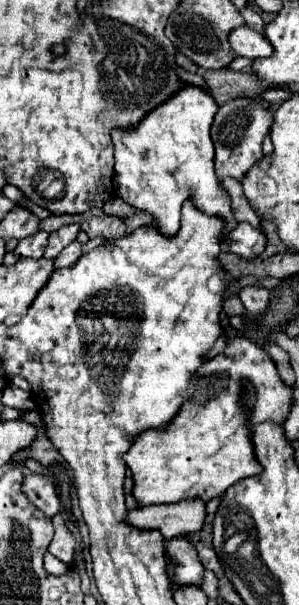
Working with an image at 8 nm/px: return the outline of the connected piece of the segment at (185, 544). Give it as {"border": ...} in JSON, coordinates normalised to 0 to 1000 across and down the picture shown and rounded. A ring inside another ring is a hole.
{"border":[[[599,886],[599,889],[579,889],[572,896],[559,896],[559,919],[592,929],[585,962],[599,969],[605,965],[672,965],[686,939],[672,936],[652,899],[632,889]]]}

